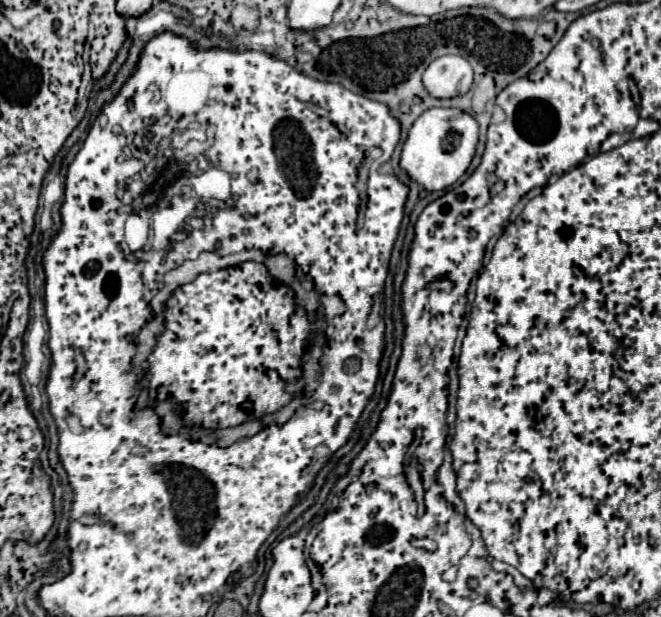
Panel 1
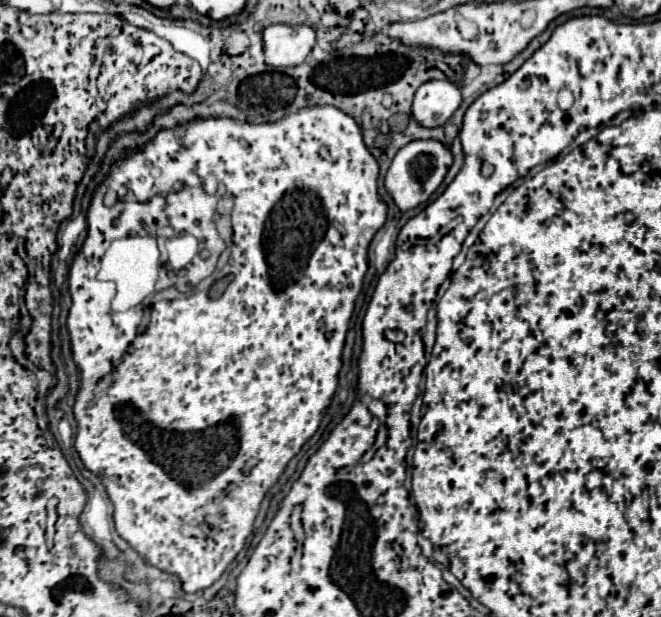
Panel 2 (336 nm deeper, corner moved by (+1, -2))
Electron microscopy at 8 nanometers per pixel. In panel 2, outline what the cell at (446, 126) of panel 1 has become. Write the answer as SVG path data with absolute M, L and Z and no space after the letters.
M411 141L403 149L397 151L397 155L391 161L391 167L385 175L385 189L395 201L399 211L413 209L421 203L425 203L431 193L437 191L437 187L443 183L443 177L447 169L451 167L453 157L451 151L439 143L439 141Z

